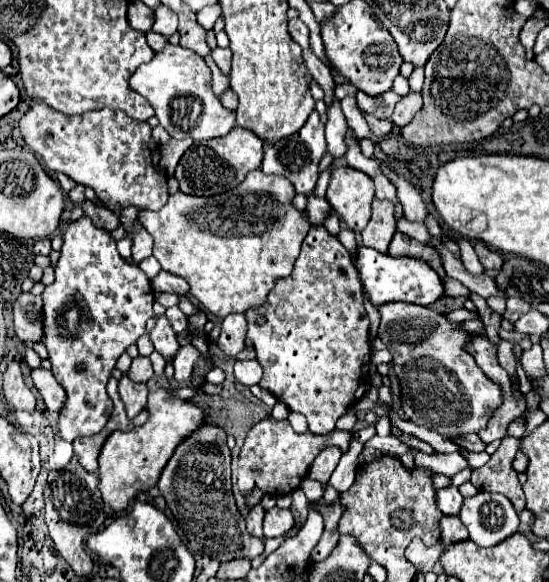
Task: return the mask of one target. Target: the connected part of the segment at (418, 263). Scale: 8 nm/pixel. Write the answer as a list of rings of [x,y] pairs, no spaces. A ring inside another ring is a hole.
[[[360,246],[356,256],[356,266],[374,306],[380,306],[384,302],[396,302],[396,300],[430,306],[444,294],[444,282],[440,282],[436,270],[432,270],[426,262],[416,258],[392,258],[372,248]]]

